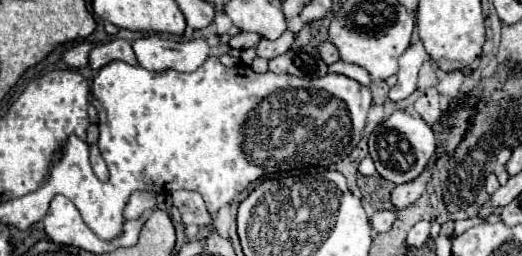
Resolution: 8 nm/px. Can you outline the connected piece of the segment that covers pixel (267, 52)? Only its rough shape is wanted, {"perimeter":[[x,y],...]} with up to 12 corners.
{"perimeter":[[287,30],[279,40],[261,40],[257,56],[275,58],[285,54],[293,44]]}

